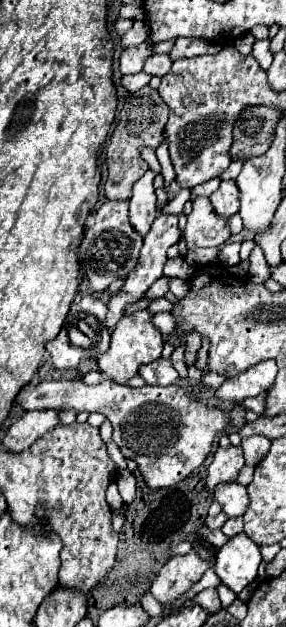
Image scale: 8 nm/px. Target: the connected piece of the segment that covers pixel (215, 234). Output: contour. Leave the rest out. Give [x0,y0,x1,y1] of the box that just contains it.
[185,197,231,248]

